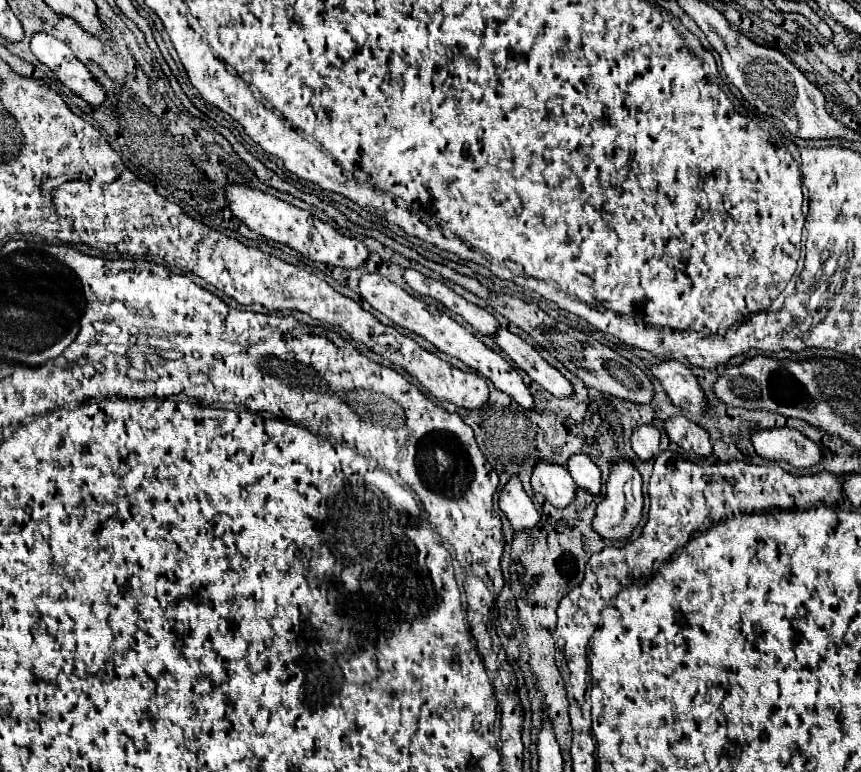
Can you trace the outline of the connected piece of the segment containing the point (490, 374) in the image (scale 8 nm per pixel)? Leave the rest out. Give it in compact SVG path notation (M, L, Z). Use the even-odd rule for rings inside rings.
M366 273L362 279L360 279L360 295L376 309L380 311L382 315L386 315L388 319L392 319L398 327L404 327L404 329L410 329L418 335L422 335L424 339L428 339L430 343L434 343L442 353L450 355L450 357L456 357L460 359L462 363L466 363L472 371L476 373L482 373L486 379L490 379L494 383L496 389L508 393L520 407L524 409L534 409L534 397L530 395L526 383L522 381L522 377L518 375L514 363L506 361L502 355L498 355L494 349L486 347L478 337L474 337L468 329L464 329L462 325L458 325L452 317L448 317L444 311L438 311L434 307L434 313L430 309L428 303L424 303L422 299L416 299L412 297L410 293L406 293L402 287L398 287L396 283L388 281L386 277L382 275L370 275Z

